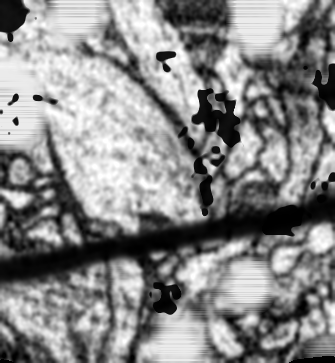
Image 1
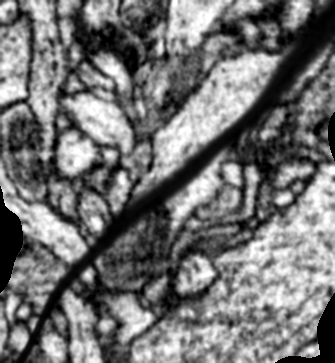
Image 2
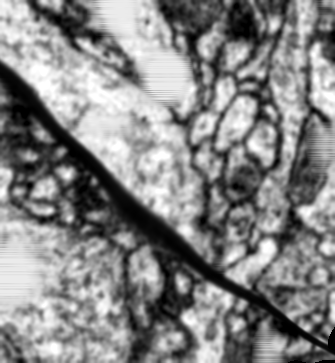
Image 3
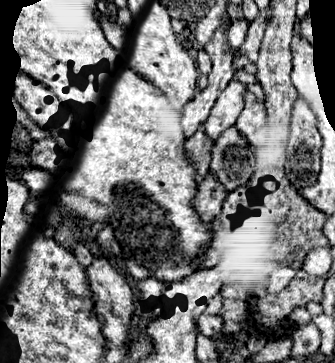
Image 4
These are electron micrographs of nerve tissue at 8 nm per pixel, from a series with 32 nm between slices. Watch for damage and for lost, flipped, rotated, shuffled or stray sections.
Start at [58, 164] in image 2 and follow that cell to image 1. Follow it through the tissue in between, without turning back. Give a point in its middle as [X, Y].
[274, 159]

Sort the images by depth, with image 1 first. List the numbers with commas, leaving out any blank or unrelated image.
1, 4, 3, 2

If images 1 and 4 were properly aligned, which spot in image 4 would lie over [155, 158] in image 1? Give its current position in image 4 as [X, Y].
[135, 134]

